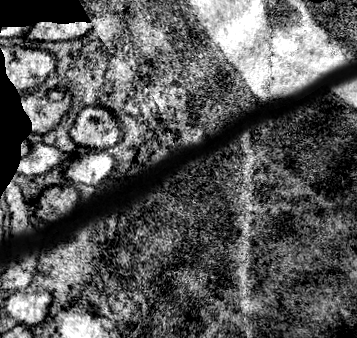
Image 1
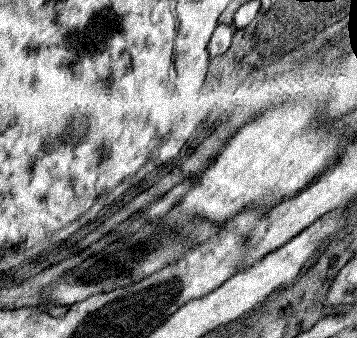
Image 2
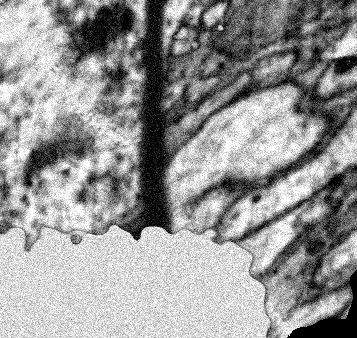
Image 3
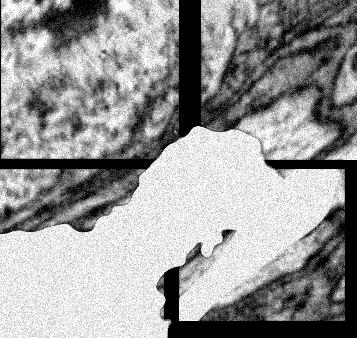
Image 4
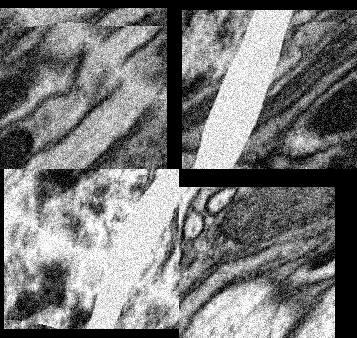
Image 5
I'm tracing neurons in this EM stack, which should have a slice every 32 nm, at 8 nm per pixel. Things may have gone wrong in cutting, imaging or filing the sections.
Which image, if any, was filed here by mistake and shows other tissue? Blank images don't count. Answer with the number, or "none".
1

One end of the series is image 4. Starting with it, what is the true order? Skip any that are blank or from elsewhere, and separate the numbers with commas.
4, 2, 3, 5

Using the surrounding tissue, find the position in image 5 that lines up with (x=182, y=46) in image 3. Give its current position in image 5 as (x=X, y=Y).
(x=191, y=231)

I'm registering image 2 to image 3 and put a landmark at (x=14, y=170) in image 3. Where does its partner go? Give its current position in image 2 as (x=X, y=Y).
(x=22, y=158)

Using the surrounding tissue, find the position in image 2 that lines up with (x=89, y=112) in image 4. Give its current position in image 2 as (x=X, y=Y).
(x=115, y=140)

